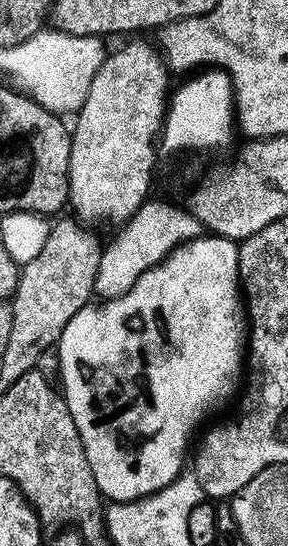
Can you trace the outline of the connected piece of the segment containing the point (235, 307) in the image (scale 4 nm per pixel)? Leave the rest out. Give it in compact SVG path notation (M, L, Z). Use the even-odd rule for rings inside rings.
M212 234L179 245L165 260L143 273L131 290L121 297L97 302L97 305L93 302L86 304L79 310L79 314L75 314L75 318L71 318L71 322L67 322L60 340L57 341L55 353L57 352L57 364L61 367L60 387L71 410L71 418L75 418L75 426L81 435L91 474L95 474L95 482L106 501L138 500L176 480L182 475L184 468L181 467L184 464L186 467L187 453L190 451L189 439L192 438L193 431L208 418L209 412L215 411L233 391L238 391L243 380L243 357L247 352L247 308L243 303L242 289L239 287L237 249L238 245L234 241Z

